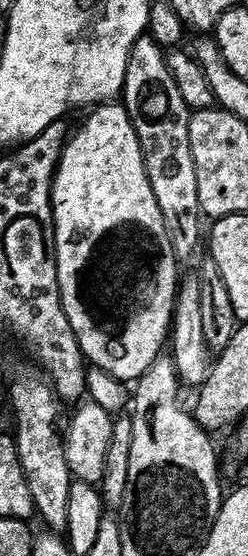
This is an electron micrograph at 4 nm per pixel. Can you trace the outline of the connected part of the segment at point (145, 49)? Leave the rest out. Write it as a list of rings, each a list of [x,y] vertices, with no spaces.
[[[147,33],[136,39],[130,49],[124,74],[122,106],[134,125],[134,133],[142,149],[146,177],[150,181],[150,189],[154,189],[154,201],[158,201],[158,209],[162,209],[162,223],[166,225],[170,245],[177,260],[184,261],[202,243],[198,176],[194,174],[194,157],[190,153],[190,108],[186,101],[182,101],[178,85],[174,85],[165,52]]]

